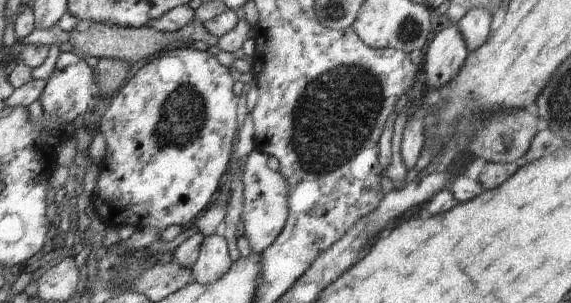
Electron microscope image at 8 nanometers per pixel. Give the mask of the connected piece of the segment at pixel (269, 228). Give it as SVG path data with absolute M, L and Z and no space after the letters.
M254 149L248 154L247 161L238 175L244 186L244 206L240 217L243 218L245 226L245 238L249 240L252 252L259 253L275 242L277 236L281 234L289 214L287 180L279 172L273 171L267 166L268 158L267 154Z

